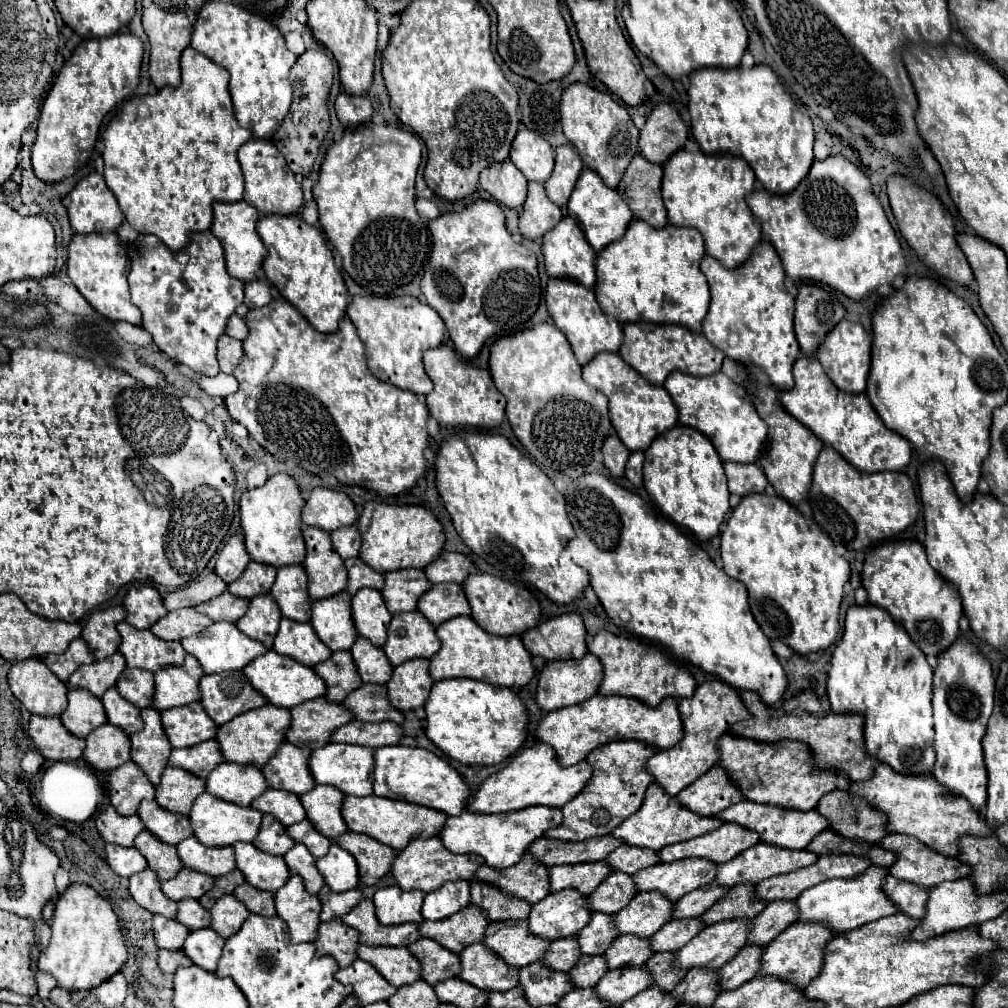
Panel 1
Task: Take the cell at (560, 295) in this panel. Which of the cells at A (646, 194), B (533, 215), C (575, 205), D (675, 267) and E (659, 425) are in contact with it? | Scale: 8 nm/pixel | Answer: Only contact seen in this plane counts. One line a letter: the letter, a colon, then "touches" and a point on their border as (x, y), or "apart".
A: apart
B: apart
C: apart
D: touches (603, 311)
E: touches (598, 355)

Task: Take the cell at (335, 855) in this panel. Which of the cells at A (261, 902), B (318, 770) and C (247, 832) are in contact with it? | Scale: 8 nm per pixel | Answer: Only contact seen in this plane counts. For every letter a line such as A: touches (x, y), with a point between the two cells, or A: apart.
A: apart
B: apart
C: apart

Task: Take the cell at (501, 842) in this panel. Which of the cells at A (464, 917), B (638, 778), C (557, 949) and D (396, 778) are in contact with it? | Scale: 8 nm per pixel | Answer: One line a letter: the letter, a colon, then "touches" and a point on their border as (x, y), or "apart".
A: apart
B: touches (558, 824)
C: apart
D: touches (458, 814)

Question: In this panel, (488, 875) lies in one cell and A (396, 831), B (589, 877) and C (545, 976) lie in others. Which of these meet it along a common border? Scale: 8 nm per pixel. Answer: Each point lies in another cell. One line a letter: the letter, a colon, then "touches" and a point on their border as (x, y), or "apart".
A: apart
B: touches (548, 880)
C: apart

